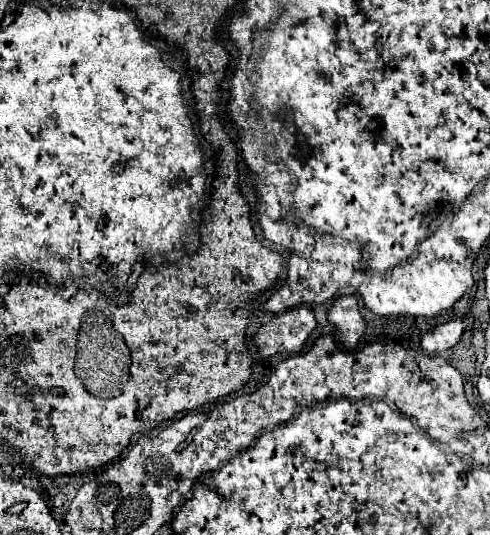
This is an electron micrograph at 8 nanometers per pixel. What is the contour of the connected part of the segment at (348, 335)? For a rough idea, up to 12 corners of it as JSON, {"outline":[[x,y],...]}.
{"outline":[[353,295],[339,297],[327,321],[345,349],[355,349],[365,321]]}

